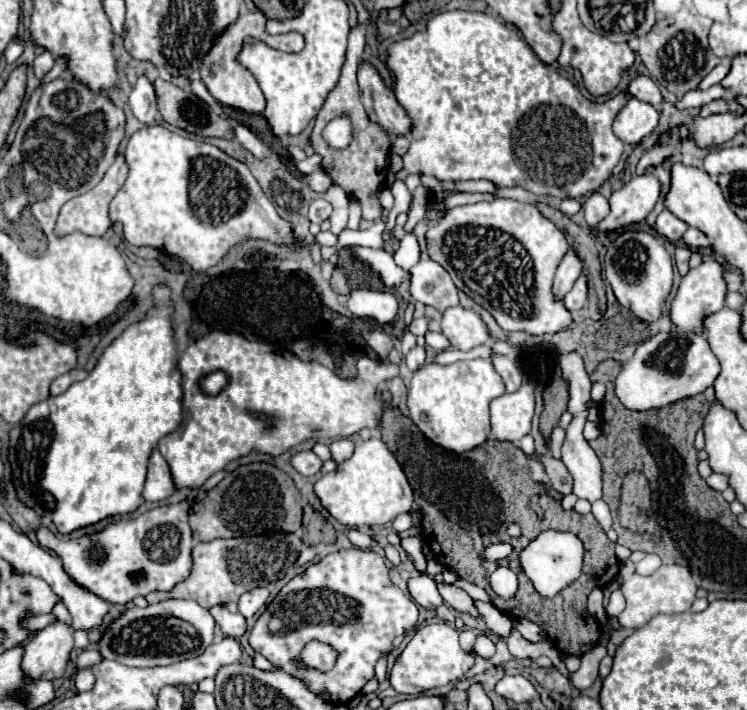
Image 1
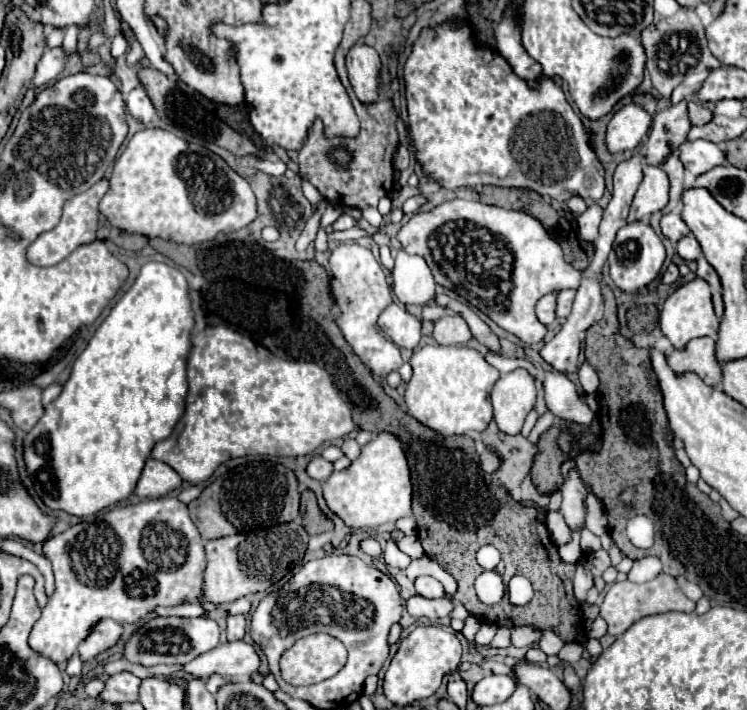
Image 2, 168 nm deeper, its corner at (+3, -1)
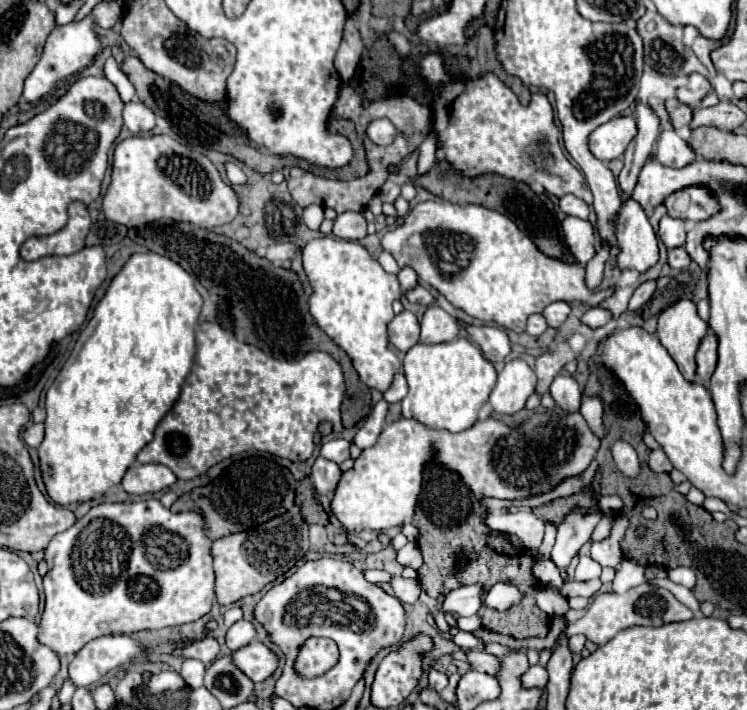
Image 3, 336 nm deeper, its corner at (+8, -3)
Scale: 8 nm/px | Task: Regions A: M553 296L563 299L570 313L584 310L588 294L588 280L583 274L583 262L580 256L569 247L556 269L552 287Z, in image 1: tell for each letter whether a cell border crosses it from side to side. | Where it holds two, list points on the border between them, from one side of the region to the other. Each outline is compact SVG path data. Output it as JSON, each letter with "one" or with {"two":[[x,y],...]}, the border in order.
{"A":{"two":[[582,272],[571,285],[563,298]]}}

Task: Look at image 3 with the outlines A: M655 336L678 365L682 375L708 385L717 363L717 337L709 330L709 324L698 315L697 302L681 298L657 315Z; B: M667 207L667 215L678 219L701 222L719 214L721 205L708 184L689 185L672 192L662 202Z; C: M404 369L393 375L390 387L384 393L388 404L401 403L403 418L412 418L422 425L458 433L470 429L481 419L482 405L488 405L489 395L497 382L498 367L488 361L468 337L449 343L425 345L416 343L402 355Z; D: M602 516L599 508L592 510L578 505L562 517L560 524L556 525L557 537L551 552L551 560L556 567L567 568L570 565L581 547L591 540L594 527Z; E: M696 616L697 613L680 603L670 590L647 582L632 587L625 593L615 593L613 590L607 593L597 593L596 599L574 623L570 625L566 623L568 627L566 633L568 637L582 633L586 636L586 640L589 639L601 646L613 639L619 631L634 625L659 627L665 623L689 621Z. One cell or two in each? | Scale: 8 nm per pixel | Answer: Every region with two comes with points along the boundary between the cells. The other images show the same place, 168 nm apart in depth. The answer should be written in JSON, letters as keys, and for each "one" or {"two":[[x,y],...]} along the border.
{"A":{"two":[[709,330],[697,344],[694,354],[694,376],[696,378]]},"B":"one","C":{"two":[[403,370],[407,382],[407,392],[401,399],[401,402]]},"D":"one","E":"one"}

